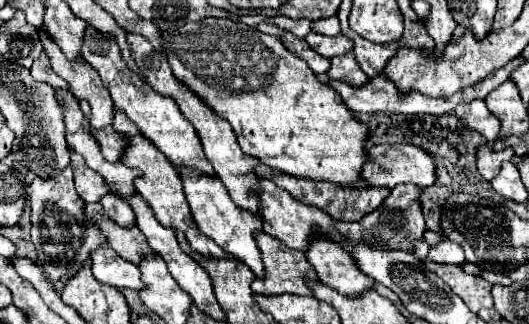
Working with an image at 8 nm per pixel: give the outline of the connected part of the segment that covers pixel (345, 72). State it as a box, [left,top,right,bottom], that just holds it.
[326,53,368,87]

